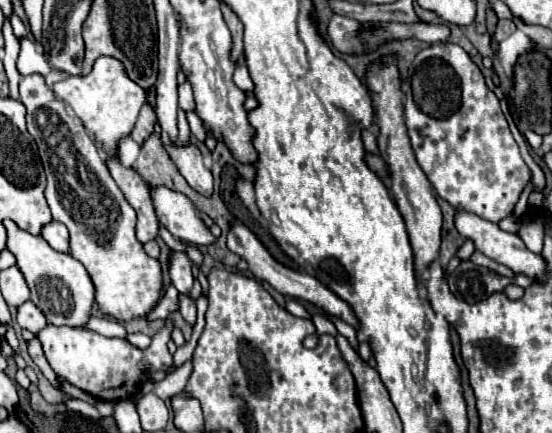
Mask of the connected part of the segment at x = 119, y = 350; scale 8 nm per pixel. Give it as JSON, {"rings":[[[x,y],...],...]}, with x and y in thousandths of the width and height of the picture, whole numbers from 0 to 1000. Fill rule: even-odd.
{"rings":[[[87,751],[80,764],[72,764],[69,783],[76,792],[80,820],[98,852],[101,866],[116,871],[130,889],[145,894],[149,903],[163,908],[167,917],[181,926],[228,926],[239,921],[250,903],[250,885],[257,885],[257,871],[268,871],[283,857],[315,857],[312,820],[301,801],[308,783],[312,751],[301,751],[290,769],[275,778],[272,801],[250,806],[228,783],[210,778],[188,778],[181,769],[170,769],[163,760],[149,755],[101,755]]]}

